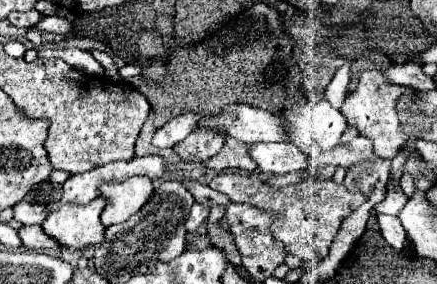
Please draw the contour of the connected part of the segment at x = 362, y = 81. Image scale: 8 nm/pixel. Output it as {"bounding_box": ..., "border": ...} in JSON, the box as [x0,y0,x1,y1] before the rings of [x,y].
{"bounding_box":[343,70,415,180],"border":[[[367,70],[361,74],[359,78],[359,86],[355,88],[355,92],[351,92],[351,96],[343,102],[343,116],[347,118],[349,126],[357,126],[357,130],[361,132],[361,136],[367,136],[373,140],[373,146],[375,146],[375,152],[381,156],[381,158],[391,158],[391,178],[399,180],[401,174],[403,174],[403,164],[409,156],[411,150],[415,148],[409,148],[409,150],[403,150],[399,152],[399,148],[403,148],[403,144],[415,136],[405,136],[401,132],[401,124],[397,120],[397,114],[395,114],[395,102],[397,98],[405,92],[405,88],[401,86],[391,86],[385,82],[385,78],[381,76],[379,70]]]}

